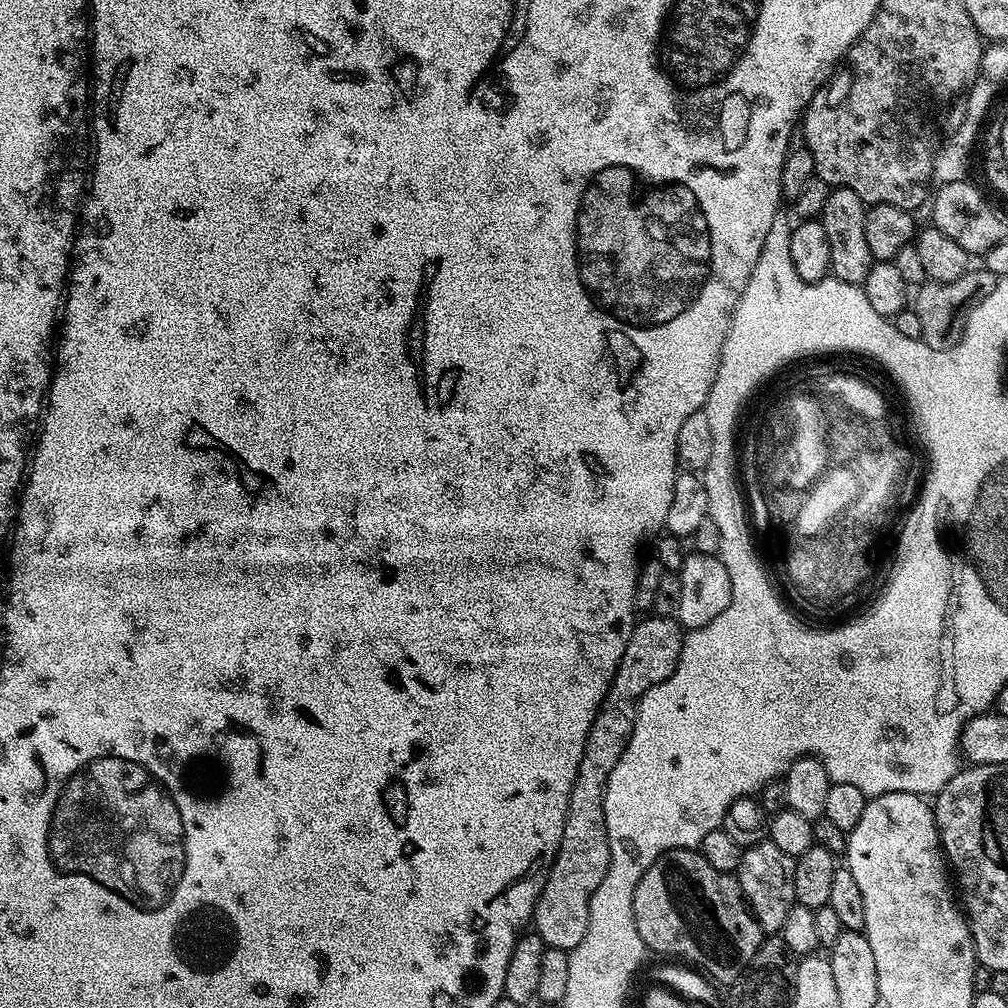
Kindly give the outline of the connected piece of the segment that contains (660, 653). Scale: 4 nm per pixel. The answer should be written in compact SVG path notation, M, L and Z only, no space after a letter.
M652 614L633 627L626 642L622 662L616 667L616 676L590 726L586 746L582 750L582 762L578 762L578 774L570 790L562 842L556 851L552 869L548 872L548 881L536 900L536 909L532 911L531 927L536 927L533 928L535 935L540 936L549 948L571 950L578 946L578 942L582 942L582 938L586 938L586 926L590 922L590 898L594 890L602 886L602 878L606 878L606 870L610 866L610 842L604 813L608 779L630 742L640 697L646 694L646 690L658 686L658 682L666 682L666 678L674 674L674 666L678 666L678 658L682 654L684 638L685 633L673 617Z

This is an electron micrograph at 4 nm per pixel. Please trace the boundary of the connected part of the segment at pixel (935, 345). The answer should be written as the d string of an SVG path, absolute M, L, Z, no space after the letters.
M977 266L962 274L962 278L954 278L954 282L934 280L919 285L914 292L914 307L922 326L920 339L924 344L934 350L946 350L957 344L960 335L964 333L964 323L970 310L975 304L982 302L982 298L986 298L990 290L994 290L997 279L987 268Z

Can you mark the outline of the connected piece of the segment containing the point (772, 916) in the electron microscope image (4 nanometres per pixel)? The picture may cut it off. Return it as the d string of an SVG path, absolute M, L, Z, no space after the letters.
M767 838L752 848L743 849L734 875L740 881L744 899L752 910L752 917L766 934L779 933L786 922L786 914L790 914L792 907L797 904L794 894L795 865L794 857L778 850L778 846L774 846Z

